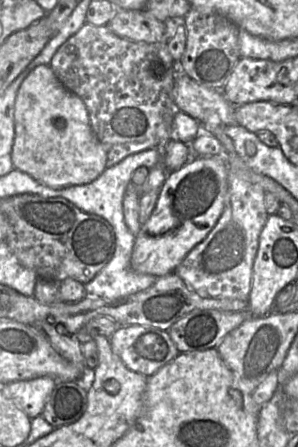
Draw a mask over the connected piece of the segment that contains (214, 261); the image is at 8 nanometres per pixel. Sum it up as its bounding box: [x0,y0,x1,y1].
[172,173,269,300]

